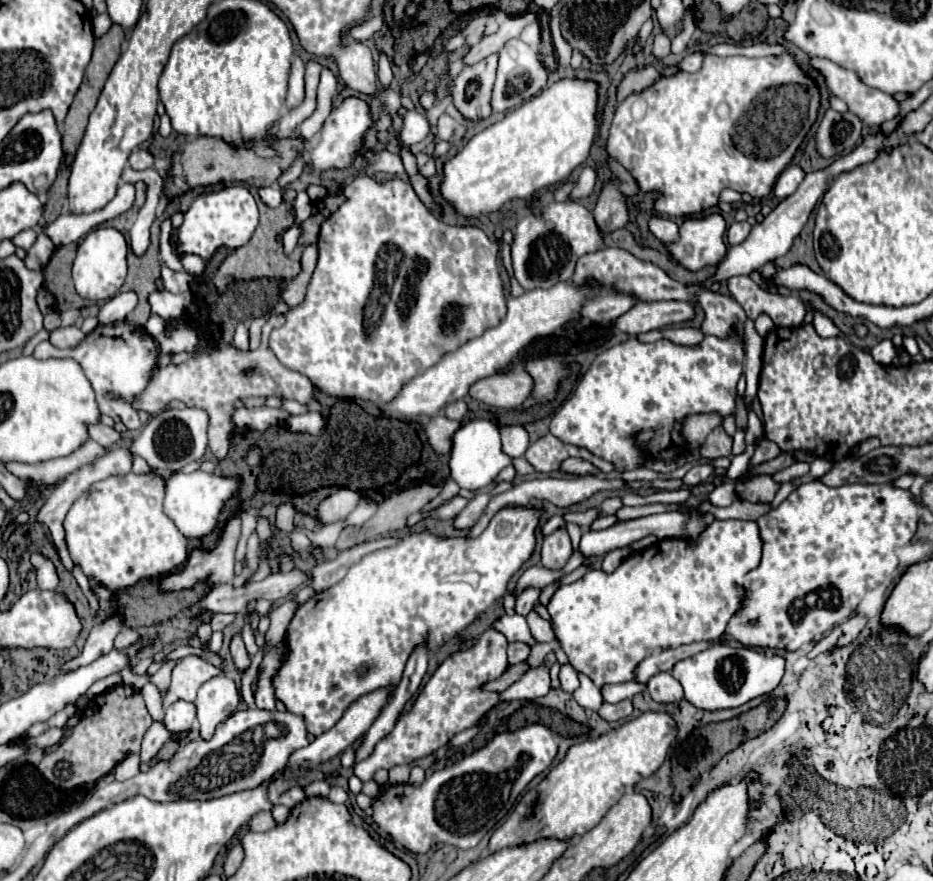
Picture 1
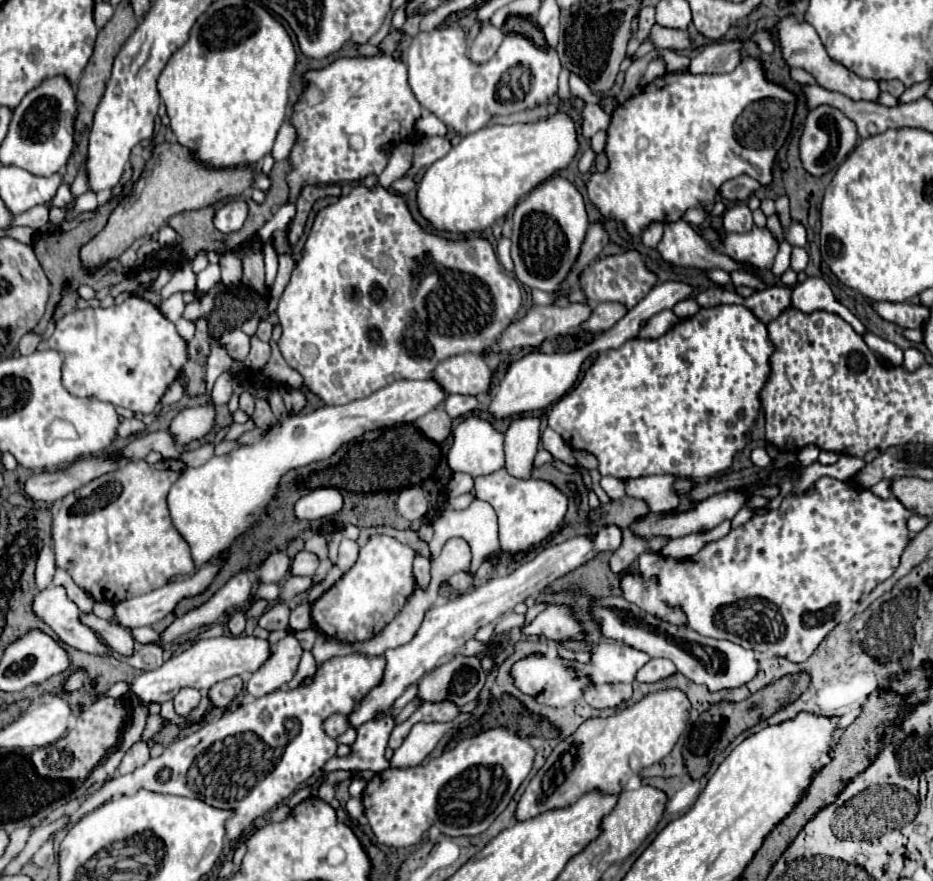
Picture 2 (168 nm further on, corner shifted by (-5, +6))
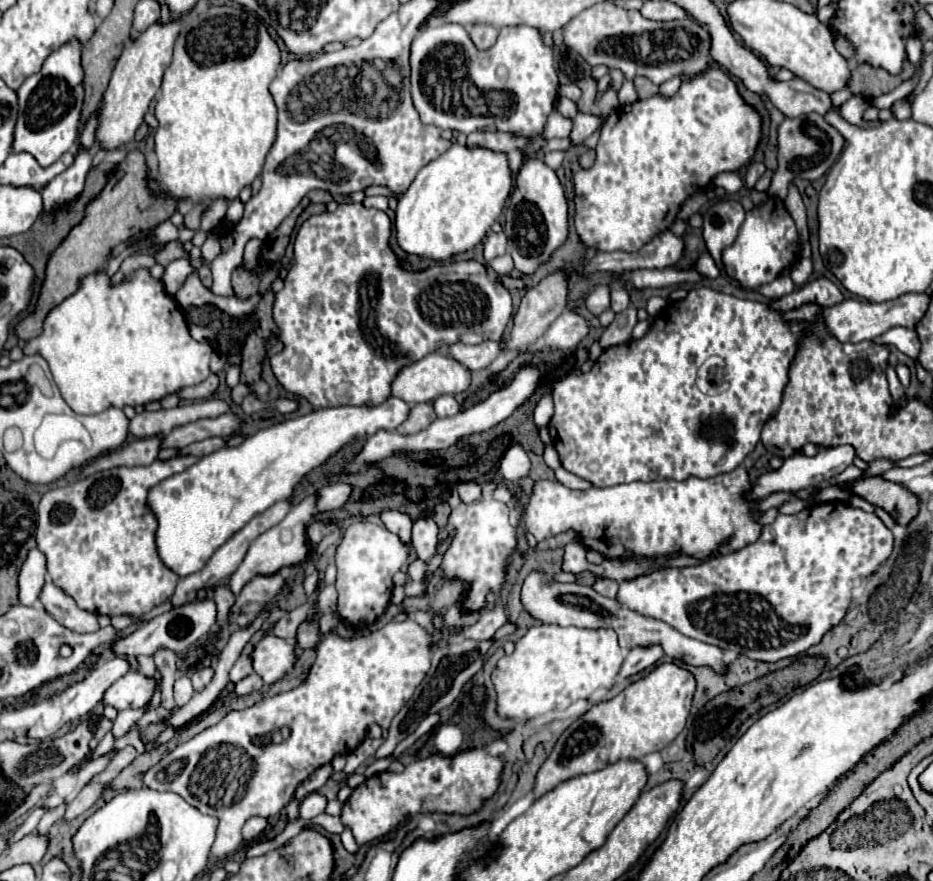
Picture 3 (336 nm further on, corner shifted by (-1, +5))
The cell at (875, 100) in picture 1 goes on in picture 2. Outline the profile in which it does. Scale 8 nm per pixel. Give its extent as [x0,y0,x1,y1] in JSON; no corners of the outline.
[777,17,879,101]

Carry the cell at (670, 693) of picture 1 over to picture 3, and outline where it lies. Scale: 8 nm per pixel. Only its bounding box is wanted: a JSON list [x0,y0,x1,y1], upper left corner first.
[619,646,663,678]

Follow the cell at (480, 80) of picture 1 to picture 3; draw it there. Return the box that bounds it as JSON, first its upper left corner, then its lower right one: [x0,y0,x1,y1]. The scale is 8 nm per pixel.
[469,24,497,50]

